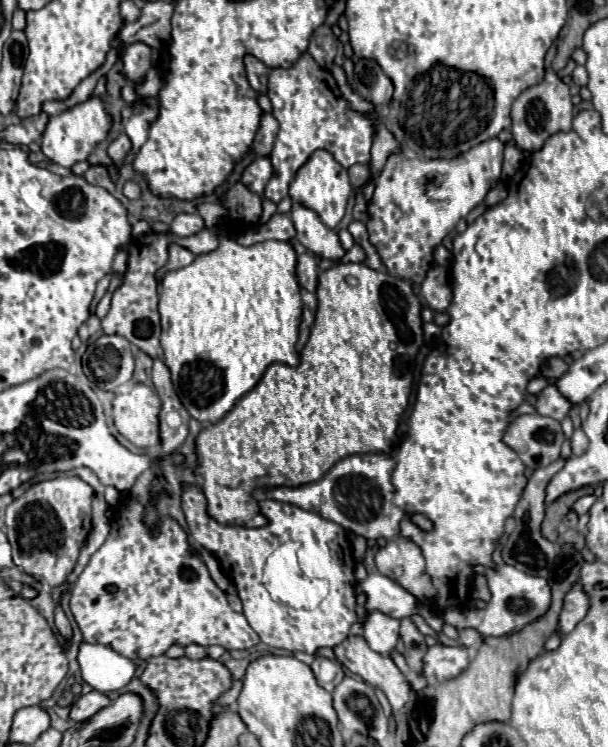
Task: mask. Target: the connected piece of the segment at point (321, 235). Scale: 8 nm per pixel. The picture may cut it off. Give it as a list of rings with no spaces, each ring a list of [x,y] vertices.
[[[293,202],[291,220],[297,232],[295,240],[301,242],[313,254],[321,258],[329,258],[329,260],[339,260],[345,254],[345,250],[339,244],[337,232],[327,228],[311,208],[299,202]]]

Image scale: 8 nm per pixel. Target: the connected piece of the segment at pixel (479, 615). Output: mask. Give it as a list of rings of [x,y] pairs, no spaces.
[[[499,564],[495,568],[485,570],[485,578],[489,582],[489,590],[493,598],[483,610],[469,610],[469,608],[447,608],[443,610],[443,620],[455,628],[475,628],[479,634],[485,636],[505,636],[517,632],[519,628],[527,626],[529,622],[543,616],[551,602],[551,588],[545,578],[531,576],[519,572],[509,564]]]

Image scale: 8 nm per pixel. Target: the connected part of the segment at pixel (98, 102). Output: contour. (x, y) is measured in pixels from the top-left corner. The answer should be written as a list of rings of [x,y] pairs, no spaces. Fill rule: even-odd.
[[[91,96],[87,102],[77,104],[75,108],[69,108],[57,116],[49,116],[47,128],[41,136],[41,152],[55,164],[61,164],[65,168],[73,166],[75,162],[87,160],[87,156],[93,152],[93,148],[107,138],[113,118],[105,110],[105,98],[103,96]]]

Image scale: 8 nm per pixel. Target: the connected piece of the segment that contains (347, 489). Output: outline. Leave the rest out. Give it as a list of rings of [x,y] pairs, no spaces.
[[[387,454],[345,456],[317,482],[303,484],[297,488],[273,486],[273,488],[265,488],[263,492],[267,498],[289,502],[303,510],[315,512],[363,538],[391,540],[393,536],[399,534],[399,524],[405,514],[399,506],[393,506],[393,500],[391,500],[393,498],[393,484],[391,484],[393,468],[395,468],[395,462]]]

